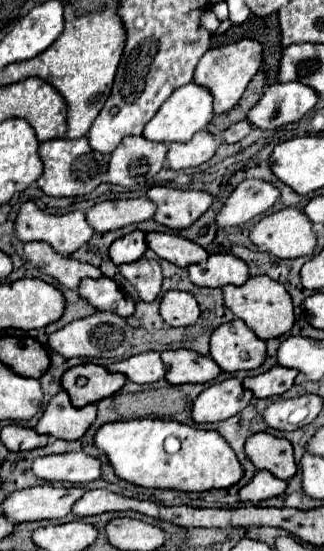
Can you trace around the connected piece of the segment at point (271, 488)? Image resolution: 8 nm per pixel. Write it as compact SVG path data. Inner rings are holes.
M256 471L250 483L238 491L238 497L240 501L264 501L284 493L284 489L286 489L286 481L276 479L268 471Z

